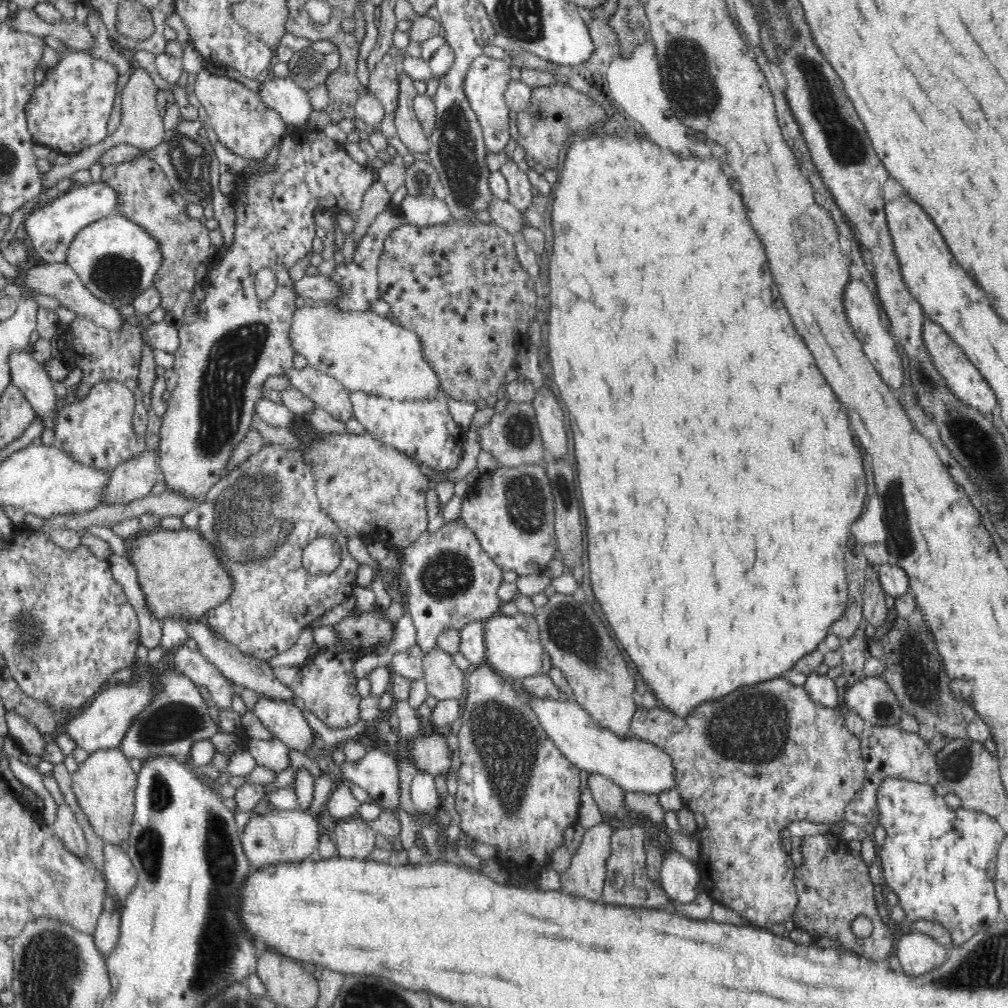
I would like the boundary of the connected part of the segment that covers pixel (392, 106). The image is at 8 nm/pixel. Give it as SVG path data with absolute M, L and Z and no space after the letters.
M387 55L378 61L370 71L367 88L383 104L386 112L393 112L398 106L400 65Z

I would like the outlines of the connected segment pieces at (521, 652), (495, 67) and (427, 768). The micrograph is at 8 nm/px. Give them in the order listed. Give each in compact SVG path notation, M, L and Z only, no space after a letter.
M522 614L500 615L484 620L485 658L493 670L509 681L519 680L540 673L544 650L539 639L539 628L534 615Z
M480 55L470 64L465 76L465 93L470 107L478 117L485 137L487 152L498 153L510 140L509 108L505 101L506 88L510 84L510 64L508 59L498 59Z
M432 731L430 734L418 734L410 746L410 757L418 772L432 777L452 773L458 776L460 771L459 754L454 754L448 746L447 738Z

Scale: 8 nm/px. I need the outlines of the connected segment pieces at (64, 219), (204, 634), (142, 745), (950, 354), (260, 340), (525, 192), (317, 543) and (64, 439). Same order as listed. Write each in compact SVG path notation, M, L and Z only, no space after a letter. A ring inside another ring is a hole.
M87 182L86 184L73 185L67 193L50 200L43 207L34 208L26 215L22 224L26 227L26 236L42 263L66 262L67 249L75 238L75 233L86 228L87 224L101 218L115 214L115 190L106 183Z
M203 618L190 620L185 627L189 637L192 637L196 641L197 647L199 648L198 651L214 666L217 666L222 671L222 674L237 686L242 689L249 688L250 690L254 690L254 692L258 692L259 695L263 694L271 698L271 700L277 700L277 702L280 702L280 700L294 702L295 692L276 678L269 663L242 652L238 647L220 638L218 634L215 634L215 632L207 626Z
M170 672L164 677L165 690L153 700L149 708L142 712L126 732L120 744L122 753L129 761L133 758L146 762L148 757L160 754L176 754L179 758L190 754L191 747L202 740L209 740L217 732L241 734L241 717L233 710L218 710L212 718L208 704L202 698L197 684L180 672Z
M927 320L923 324L922 338L936 369L944 377L946 384L950 387L950 391L954 392L958 399L964 401L970 407L978 409L981 413L991 412L997 402L994 389L990 387L990 383L974 367L968 355L950 338L945 329L938 323Z
M306 128L296 129L295 132L286 134L279 144L279 156L276 161L276 169L271 172L265 172L260 174L257 171L253 171L250 176L246 177L241 175L236 179L236 188L234 192L229 196L232 208L234 208L234 226L235 236L234 244L230 247L221 247L217 251L218 261L215 266L210 268L210 274L205 278L203 283L206 296L203 301L197 307L197 317L191 324L182 324L179 326L179 339L180 344L178 350L174 352L175 362L174 371L178 375L178 384L171 392L171 397L167 400L167 410L161 419L161 430L159 435L159 449L160 455L160 476L164 476L164 482L170 490L176 490L184 496L190 496L190 498L198 498L198 496L206 495L213 484L218 482L218 479L223 474L226 464L233 455L234 448L242 442L242 439L246 436L248 429L251 428L250 422L252 422L252 416L255 413L256 402L260 400L260 397L264 397L264 383L271 376L286 375L290 373L294 367L294 347L290 344L290 328L293 323L293 315L295 312L295 301L298 297L296 293L295 283L292 282L289 276L289 270L292 268L298 260L306 257L310 251L313 251L313 240L317 236L315 232L315 220L314 214L318 210L328 210L331 213L341 212L346 208L350 211L350 214L354 216L362 206L364 193L369 189L369 186L373 183L372 171L370 167L358 164L354 159L348 156L342 145L335 142L332 138L328 137L324 132L309 131ZM263 268L270 269L276 277L276 290L272 297L262 302L257 298L254 282L257 273Z
M508 161L500 168L509 186L509 202L518 210L525 211L532 204L533 184L529 176L514 161Z
M320 534L305 546L302 553L303 570L310 575L329 575L342 562L341 549L334 536Z
M101 381L92 385L90 392L83 398L73 398L71 404L57 414L57 427L54 428L53 445L64 452L72 453L79 461L99 469L112 470L128 459L139 455L146 449L144 435L133 431L132 417L135 411L135 398L132 391L116 381Z

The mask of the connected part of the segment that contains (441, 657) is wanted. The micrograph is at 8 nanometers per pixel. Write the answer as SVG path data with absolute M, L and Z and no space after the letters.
M436 645L423 655L424 680L427 691L439 700L463 700L465 675L453 661L452 655L440 650Z

